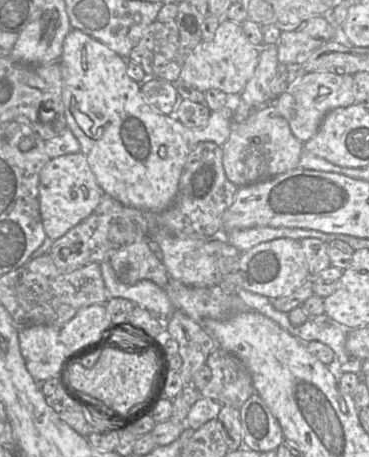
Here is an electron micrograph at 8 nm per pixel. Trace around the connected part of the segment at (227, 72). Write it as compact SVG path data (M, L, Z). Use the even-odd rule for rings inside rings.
M222 18L214 38L201 42L182 66L179 82L201 92L217 89L236 99L252 78L259 61L260 48L246 37L241 24Z

